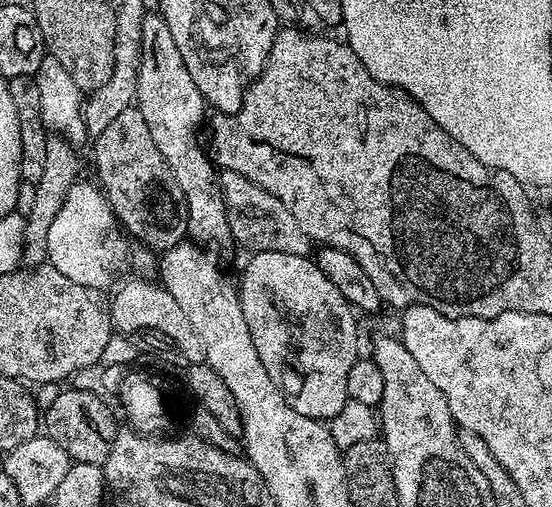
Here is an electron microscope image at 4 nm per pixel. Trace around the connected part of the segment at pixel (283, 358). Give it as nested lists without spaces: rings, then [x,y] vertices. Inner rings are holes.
[[[262,251],[253,253],[247,258],[249,261],[244,265],[244,274],[238,277],[238,288],[240,291],[240,302],[242,303],[242,315],[246,315],[246,327],[250,327],[250,339],[254,339],[254,348],[258,351],[258,359],[262,359],[262,367],[270,371],[270,379],[274,379],[276,386],[282,391],[282,395],[298,411],[298,415],[317,418],[325,423],[331,422],[338,411],[347,403],[348,392],[346,391],[346,375],[350,375],[350,367],[358,359],[356,353],[356,317],[353,306],[349,305],[348,300],[334,287],[334,283],[329,279],[328,274],[324,273],[316,266],[315,260],[311,256],[299,257],[298,255],[282,255],[282,251]]]

